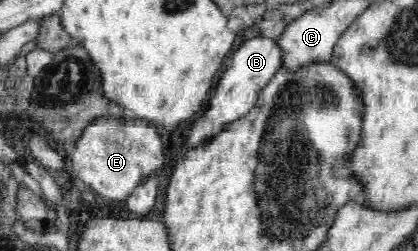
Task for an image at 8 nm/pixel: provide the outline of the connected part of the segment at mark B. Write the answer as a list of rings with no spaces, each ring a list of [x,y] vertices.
[[[256,36],[246,40],[232,56],[230,68],[220,78],[218,86],[213,91],[209,106],[204,114],[192,124],[184,143],[184,148],[200,146],[202,142],[218,134],[226,123],[245,115],[258,100],[259,93],[264,86],[279,72],[285,59],[285,50],[281,48],[279,40],[268,36]]]

